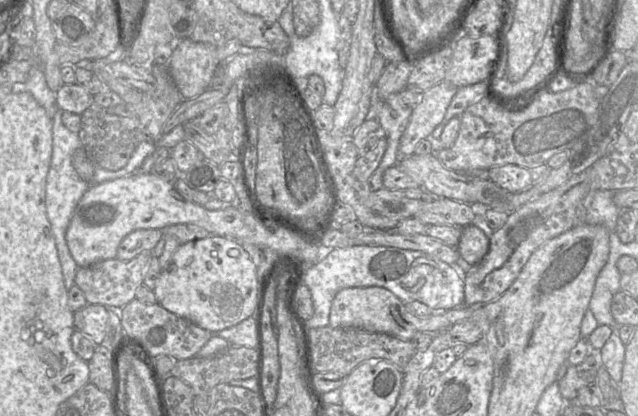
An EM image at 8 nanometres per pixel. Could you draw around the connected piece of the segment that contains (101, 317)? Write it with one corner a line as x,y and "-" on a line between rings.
87,304
74,312
75,329
87,335
95,345
101,345
107,336
111,308
101,304

